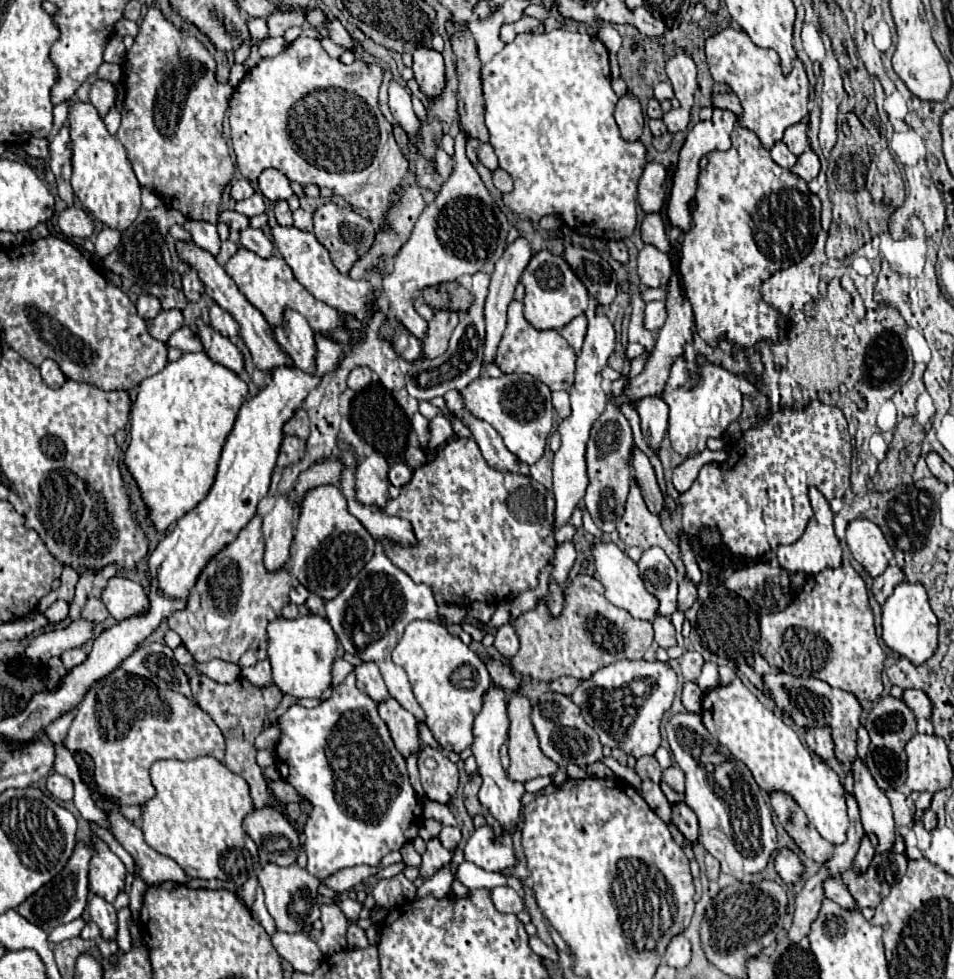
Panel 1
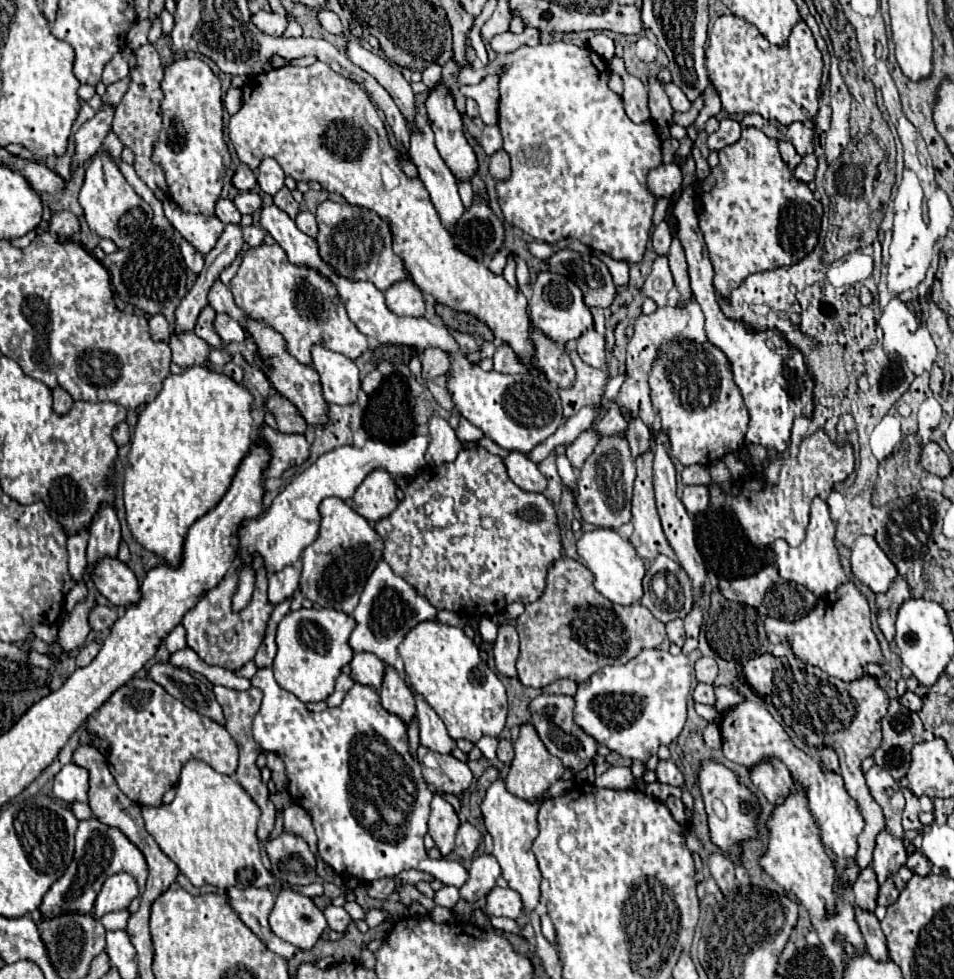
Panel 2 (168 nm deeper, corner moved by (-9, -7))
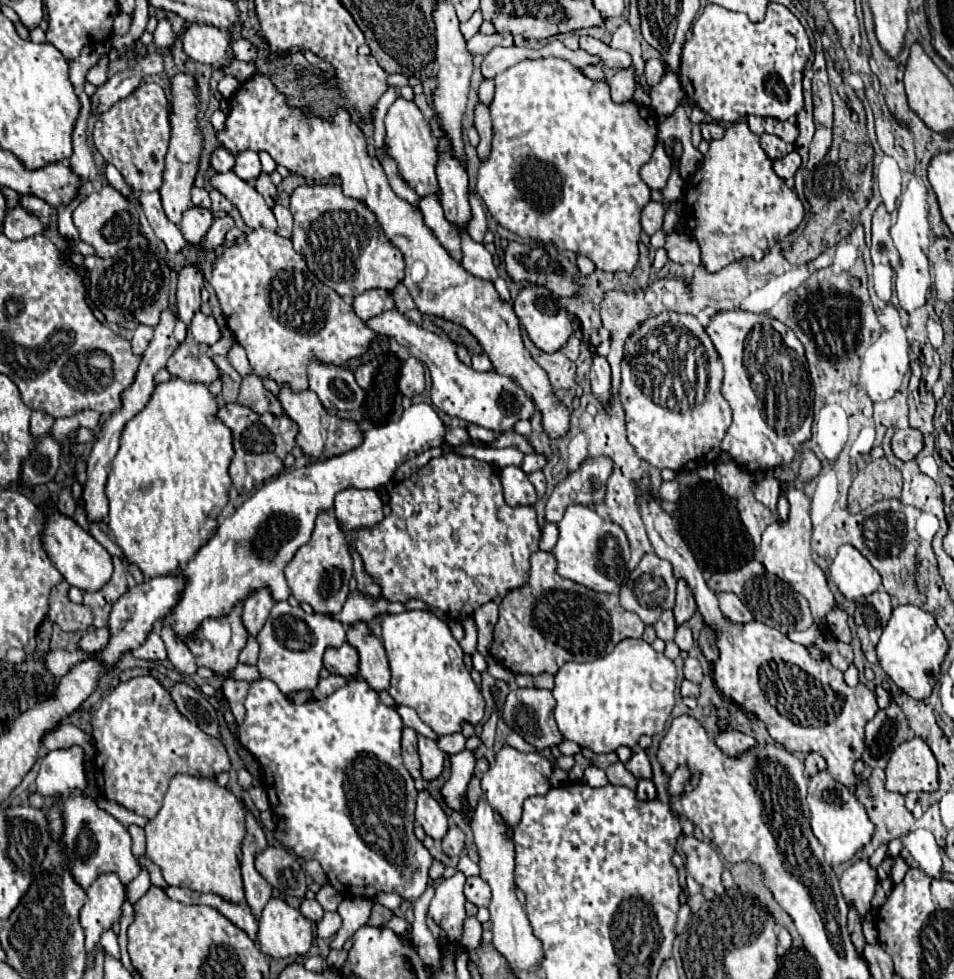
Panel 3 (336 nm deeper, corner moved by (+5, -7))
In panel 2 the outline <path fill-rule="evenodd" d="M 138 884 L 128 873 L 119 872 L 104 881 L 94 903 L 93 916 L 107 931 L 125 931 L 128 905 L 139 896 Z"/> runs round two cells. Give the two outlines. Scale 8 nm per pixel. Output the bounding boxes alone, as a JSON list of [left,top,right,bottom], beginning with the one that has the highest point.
[[92,872,139,919],[99,909,130,931]]

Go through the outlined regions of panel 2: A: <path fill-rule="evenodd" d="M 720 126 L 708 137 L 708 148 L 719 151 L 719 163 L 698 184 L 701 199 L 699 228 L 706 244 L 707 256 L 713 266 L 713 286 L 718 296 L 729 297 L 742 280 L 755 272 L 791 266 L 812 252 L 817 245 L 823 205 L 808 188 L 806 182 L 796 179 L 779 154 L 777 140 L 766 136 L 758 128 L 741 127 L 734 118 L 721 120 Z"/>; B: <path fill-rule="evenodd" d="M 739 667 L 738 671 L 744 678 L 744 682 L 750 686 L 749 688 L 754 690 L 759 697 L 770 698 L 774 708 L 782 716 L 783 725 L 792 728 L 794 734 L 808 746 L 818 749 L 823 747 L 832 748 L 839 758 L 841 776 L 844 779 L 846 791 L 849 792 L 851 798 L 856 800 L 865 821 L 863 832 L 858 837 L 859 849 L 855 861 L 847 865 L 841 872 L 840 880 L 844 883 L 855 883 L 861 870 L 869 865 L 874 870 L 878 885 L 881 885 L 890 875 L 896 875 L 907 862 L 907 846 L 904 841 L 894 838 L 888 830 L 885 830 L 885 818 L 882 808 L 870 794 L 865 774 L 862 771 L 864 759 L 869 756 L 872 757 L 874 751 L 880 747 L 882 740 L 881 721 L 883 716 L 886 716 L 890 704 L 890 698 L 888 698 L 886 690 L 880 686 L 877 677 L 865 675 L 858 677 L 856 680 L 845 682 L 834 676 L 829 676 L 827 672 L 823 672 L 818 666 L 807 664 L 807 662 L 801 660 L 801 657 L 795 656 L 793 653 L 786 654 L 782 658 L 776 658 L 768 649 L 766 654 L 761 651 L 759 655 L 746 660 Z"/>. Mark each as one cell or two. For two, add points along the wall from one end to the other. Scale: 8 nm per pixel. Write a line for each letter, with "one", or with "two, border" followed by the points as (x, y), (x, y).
A: two, border (742, 127), (736, 141), (718, 150)
B: two, border (884, 830), (875, 838), (869, 861), (870, 864)

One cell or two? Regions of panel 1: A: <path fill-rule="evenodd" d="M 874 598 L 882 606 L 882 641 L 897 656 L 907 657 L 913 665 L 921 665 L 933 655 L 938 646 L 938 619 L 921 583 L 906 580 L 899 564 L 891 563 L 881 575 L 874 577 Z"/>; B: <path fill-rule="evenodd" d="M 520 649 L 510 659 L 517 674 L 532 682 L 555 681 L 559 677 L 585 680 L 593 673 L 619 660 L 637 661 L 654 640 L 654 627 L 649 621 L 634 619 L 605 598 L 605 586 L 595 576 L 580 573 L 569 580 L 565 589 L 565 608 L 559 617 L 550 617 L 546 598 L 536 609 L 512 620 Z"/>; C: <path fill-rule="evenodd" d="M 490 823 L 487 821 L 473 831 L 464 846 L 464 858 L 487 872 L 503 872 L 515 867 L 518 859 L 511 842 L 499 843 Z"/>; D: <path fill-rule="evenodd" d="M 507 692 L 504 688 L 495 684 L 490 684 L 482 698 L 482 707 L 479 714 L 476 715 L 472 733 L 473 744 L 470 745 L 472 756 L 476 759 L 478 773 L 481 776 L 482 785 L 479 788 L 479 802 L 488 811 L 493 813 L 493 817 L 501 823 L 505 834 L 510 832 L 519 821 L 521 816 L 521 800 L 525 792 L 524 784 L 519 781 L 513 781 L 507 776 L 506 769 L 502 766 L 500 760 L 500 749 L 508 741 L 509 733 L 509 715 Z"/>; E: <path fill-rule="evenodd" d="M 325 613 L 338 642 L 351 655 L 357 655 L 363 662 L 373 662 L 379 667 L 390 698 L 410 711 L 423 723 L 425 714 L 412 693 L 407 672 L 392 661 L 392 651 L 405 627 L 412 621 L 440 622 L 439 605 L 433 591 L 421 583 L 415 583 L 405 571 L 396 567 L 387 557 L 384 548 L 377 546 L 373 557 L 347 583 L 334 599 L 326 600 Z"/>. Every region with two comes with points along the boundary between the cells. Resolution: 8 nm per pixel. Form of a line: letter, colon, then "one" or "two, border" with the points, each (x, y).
A: two, border (905, 580), (902, 580), (894, 588), (884, 600), (882, 606)
B: one
C: one
D: one
E: one

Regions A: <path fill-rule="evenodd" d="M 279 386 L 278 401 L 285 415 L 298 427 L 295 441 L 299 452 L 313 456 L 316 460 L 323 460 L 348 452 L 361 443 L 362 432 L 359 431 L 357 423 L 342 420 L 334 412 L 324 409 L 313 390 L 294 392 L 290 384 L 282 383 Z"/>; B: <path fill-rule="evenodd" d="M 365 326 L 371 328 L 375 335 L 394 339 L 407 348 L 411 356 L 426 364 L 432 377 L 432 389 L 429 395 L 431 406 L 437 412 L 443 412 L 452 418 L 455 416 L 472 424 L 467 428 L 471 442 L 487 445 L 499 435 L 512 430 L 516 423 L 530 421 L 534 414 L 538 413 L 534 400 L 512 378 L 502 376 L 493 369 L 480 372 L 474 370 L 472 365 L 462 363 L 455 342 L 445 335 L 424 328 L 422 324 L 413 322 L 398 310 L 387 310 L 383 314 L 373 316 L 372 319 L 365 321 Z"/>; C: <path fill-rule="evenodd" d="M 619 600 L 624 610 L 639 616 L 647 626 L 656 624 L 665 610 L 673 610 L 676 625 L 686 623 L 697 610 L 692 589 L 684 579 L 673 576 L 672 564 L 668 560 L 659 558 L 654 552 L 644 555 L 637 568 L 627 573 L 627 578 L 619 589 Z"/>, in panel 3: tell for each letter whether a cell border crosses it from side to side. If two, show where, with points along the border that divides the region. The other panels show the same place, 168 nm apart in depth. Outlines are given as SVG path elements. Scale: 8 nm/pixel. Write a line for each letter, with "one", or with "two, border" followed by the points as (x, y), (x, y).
A: one
B: two, border (472, 425), (477, 424), (499, 434)
C: two, border (677, 579), (674, 594), (673, 609)

